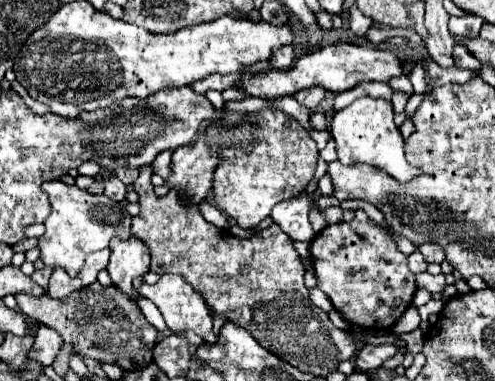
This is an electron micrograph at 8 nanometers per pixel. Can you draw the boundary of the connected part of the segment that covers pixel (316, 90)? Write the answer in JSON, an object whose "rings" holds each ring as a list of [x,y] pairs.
{"rings":[[[310,87],[310,89],[302,89],[302,91],[294,93],[294,99],[296,99],[298,103],[302,103],[304,107],[314,109],[314,107],[318,107],[318,103],[324,99],[324,95],[326,95],[326,89],[324,89],[324,87]]]}

